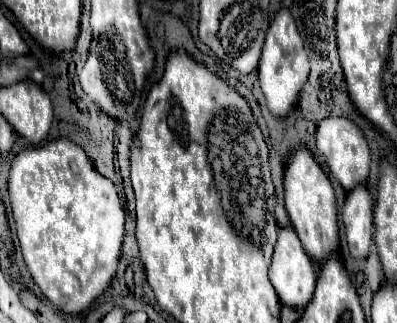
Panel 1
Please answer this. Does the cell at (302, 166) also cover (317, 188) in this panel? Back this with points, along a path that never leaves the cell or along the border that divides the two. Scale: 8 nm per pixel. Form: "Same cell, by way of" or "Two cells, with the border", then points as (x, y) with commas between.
Same cell, by way of (304, 180)

